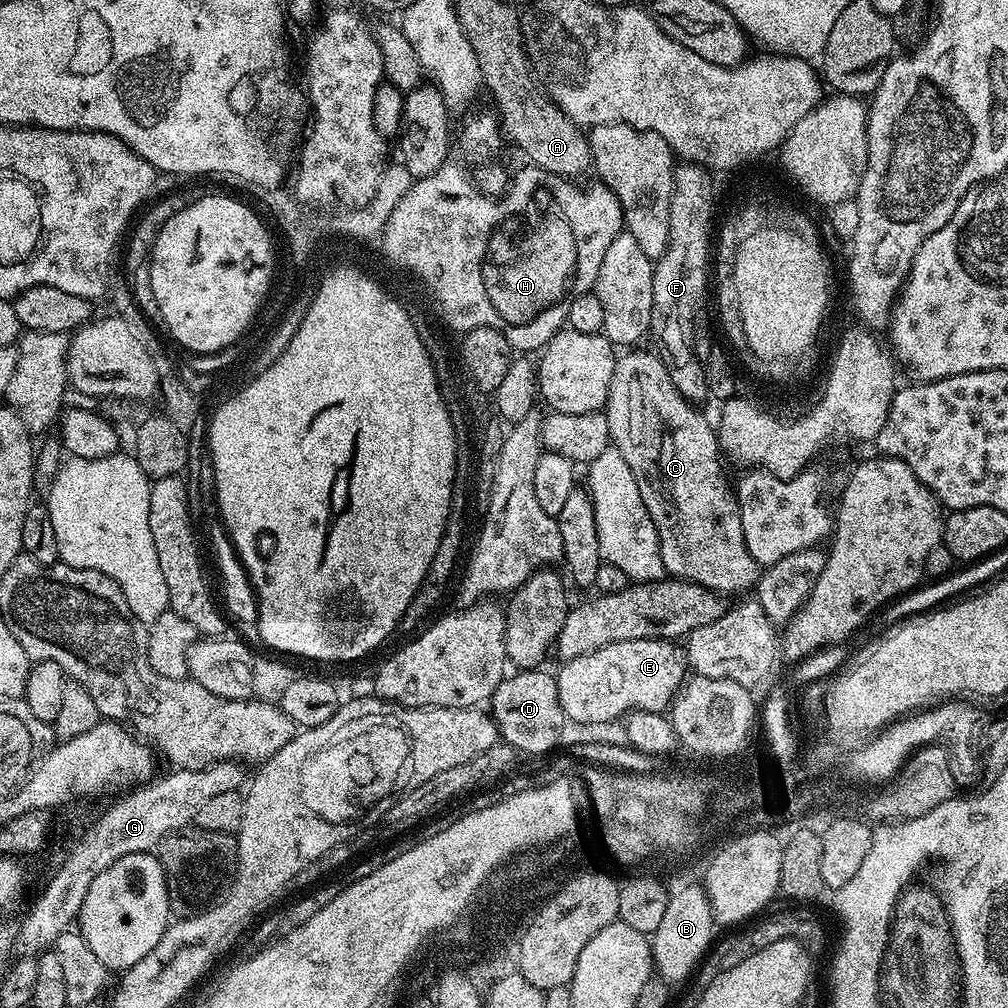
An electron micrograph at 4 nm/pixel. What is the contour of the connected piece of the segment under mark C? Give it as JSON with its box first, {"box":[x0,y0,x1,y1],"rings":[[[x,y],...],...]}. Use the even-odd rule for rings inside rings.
{"box":[606,350,760,594],"rings":[[[628,350],[628,352],[619,357],[614,370],[614,378],[610,382],[610,394],[606,405],[606,415],[608,425],[610,426],[610,434],[612,435],[611,443],[620,451],[622,458],[626,458],[626,462],[630,466],[631,472],[634,474],[634,482],[638,482],[638,491],[642,493],[642,502],[646,502],[646,510],[650,510],[650,518],[654,522],[654,530],[658,530],[658,542],[660,543],[660,553],[662,554],[662,562],[665,571],[675,579],[690,580],[696,584],[702,585],[714,592],[721,594],[729,594],[728,592],[748,591],[755,587],[755,583],[759,580],[760,566],[756,563],[756,559],[750,554],[750,550],[746,550],[746,542],[742,534],[742,518],[740,517],[740,507],[736,501],[736,494],[733,485],[728,484],[728,480],[724,477],[724,468],[720,465],[722,461],[722,453],[720,451],[720,441],[718,439],[717,429],[699,412],[697,405],[693,401],[685,398],[678,390],[678,386],[674,384],[670,378],[670,374],[666,370],[663,359],[659,355],[651,356],[648,352],[636,352],[640,350]]]}

